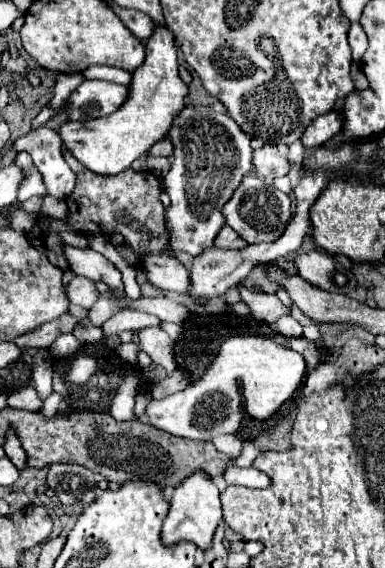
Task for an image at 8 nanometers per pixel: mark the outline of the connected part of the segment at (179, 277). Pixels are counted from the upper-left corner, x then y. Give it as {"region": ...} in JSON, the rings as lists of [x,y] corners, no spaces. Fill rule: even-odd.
{"region":[[[154,253],[154,255],[148,255],[144,257],[144,271],[148,273],[148,281],[162,289],[162,291],[176,291],[176,293],[188,293],[190,287],[192,287],[192,281],[190,281],[190,271],[188,267],[174,255],[170,253]]]}

